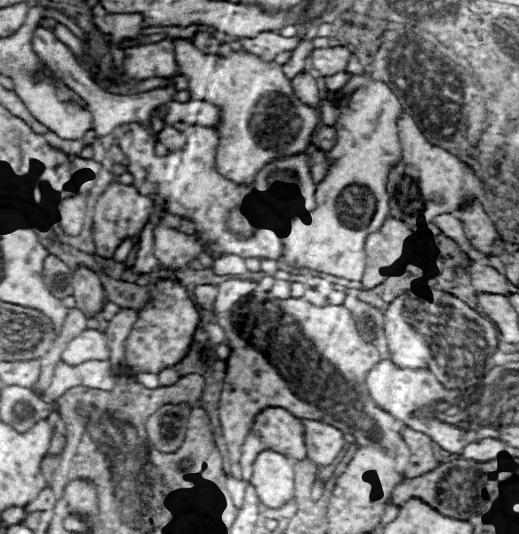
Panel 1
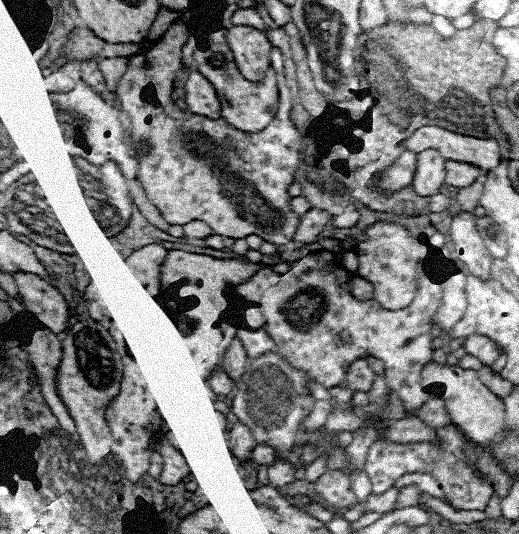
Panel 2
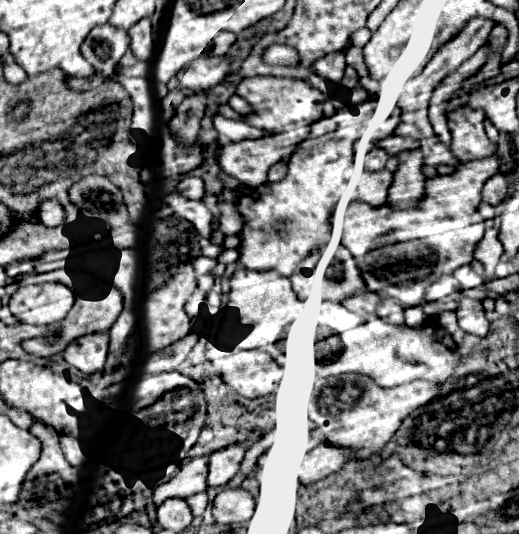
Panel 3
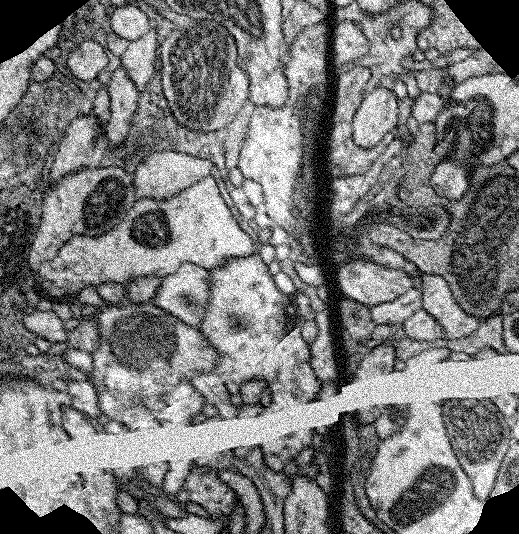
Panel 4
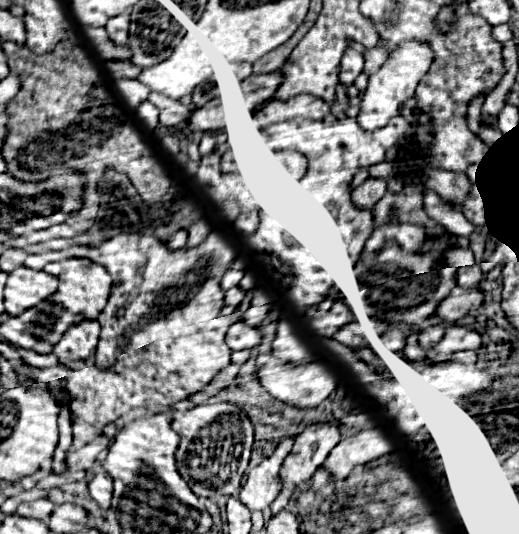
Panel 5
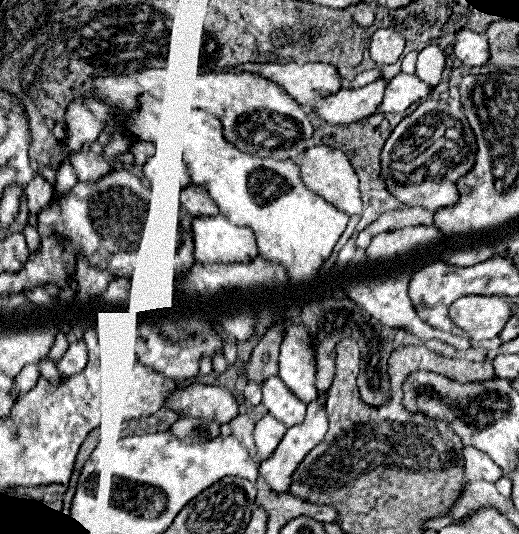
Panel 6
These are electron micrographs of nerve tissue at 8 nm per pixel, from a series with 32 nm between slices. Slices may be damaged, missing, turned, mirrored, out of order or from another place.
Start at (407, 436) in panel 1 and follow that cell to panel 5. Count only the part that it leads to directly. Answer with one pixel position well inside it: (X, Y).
(83, 433)

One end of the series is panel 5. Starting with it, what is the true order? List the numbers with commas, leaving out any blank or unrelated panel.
5, 2, 6, 4, 3, 1

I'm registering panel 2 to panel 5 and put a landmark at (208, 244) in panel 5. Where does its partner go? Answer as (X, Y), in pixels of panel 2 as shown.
(286, 216)

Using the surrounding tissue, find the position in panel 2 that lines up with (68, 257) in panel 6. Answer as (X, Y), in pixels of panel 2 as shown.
(316, 433)

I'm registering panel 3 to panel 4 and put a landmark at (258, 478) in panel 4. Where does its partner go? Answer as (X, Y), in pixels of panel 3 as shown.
(420, 112)

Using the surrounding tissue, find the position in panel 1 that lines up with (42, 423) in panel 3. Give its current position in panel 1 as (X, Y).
(391, 491)

